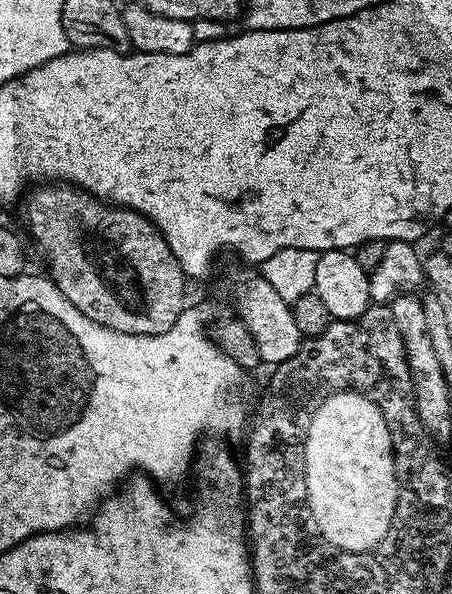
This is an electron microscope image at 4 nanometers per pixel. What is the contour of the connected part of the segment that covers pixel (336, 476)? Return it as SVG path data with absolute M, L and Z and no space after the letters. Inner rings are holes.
M345 389L322 400L308 426L306 470L312 512L328 538L350 550L372 546L384 534L392 514L394 480L390 476L392 464L385 422L369 395ZM348 474L359 474L360 479L348 484Z

